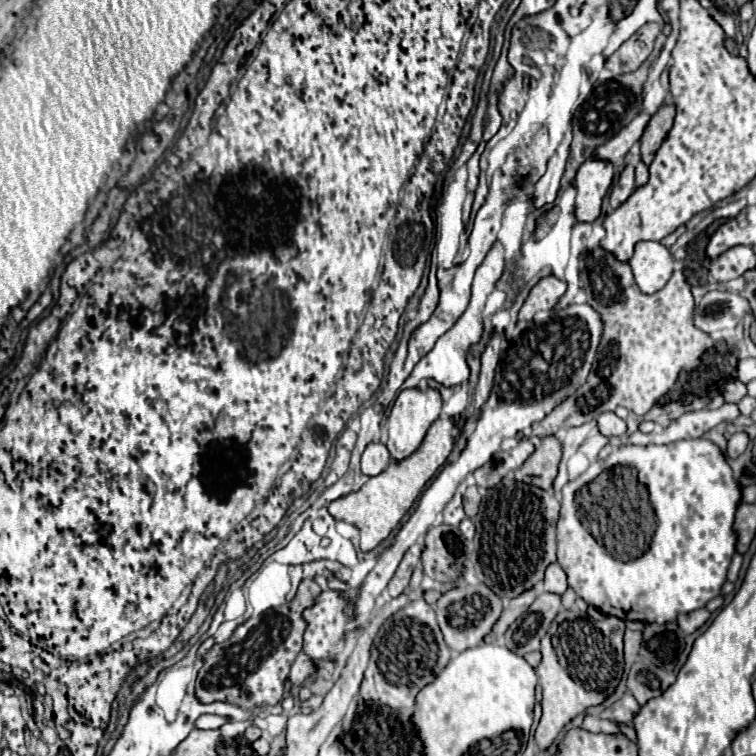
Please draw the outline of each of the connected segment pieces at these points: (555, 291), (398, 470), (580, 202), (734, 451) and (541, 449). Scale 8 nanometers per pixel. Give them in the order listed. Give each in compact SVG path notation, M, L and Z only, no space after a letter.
M554 275L542 277L528 293L518 317L520 319L532 319L538 311L550 311L558 299L564 295L566 283Z
M438 417L422 445L406 459L402 461L390 461L390 465L380 473L370 477L358 491L348 493L344 497L338 497L336 501L332 501L328 505L328 513L338 519L338 521L346 521L352 523L354 527L358 527L360 531L360 549L362 551L372 551L380 541L384 541L390 531L400 523L400 519L408 513L408 509L414 505L416 497L422 493L424 485L436 475L436 471L446 463L452 447L454 447L454 437L452 437L452 421L448 417Z
M588 159L580 165L576 179L574 179L576 221L596 221L598 219L602 199L612 183L612 175L614 175L612 163L606 163L600 159Z
M734 433L734 435L730 435L730 439L728 439L726 455L728 455L730 459L736 459L738 455L744 453L746 445L748 445L748 435L746 435L746 433Z
M548 435L540 439L536 451L526 459L526 463L516 471L516 479L542 489L550 489L558 473L558 463L562 457L562 445L556 437Z

